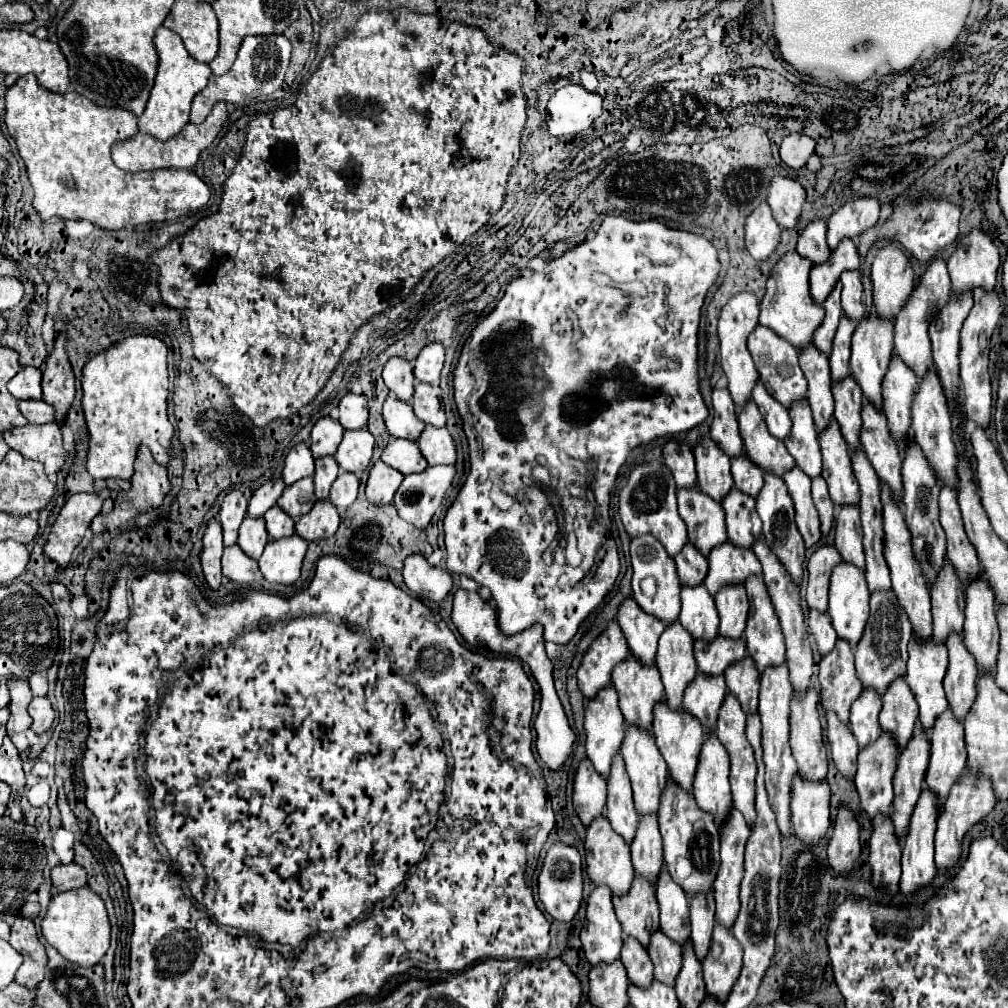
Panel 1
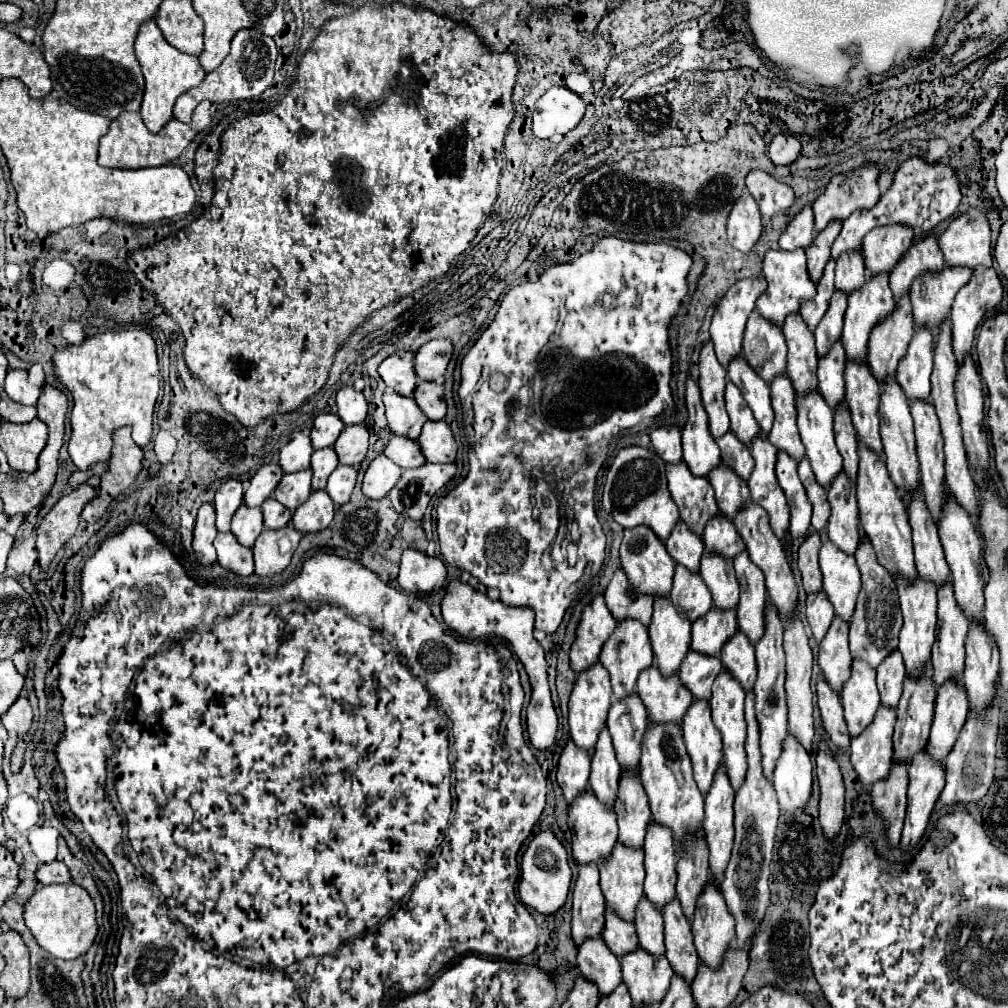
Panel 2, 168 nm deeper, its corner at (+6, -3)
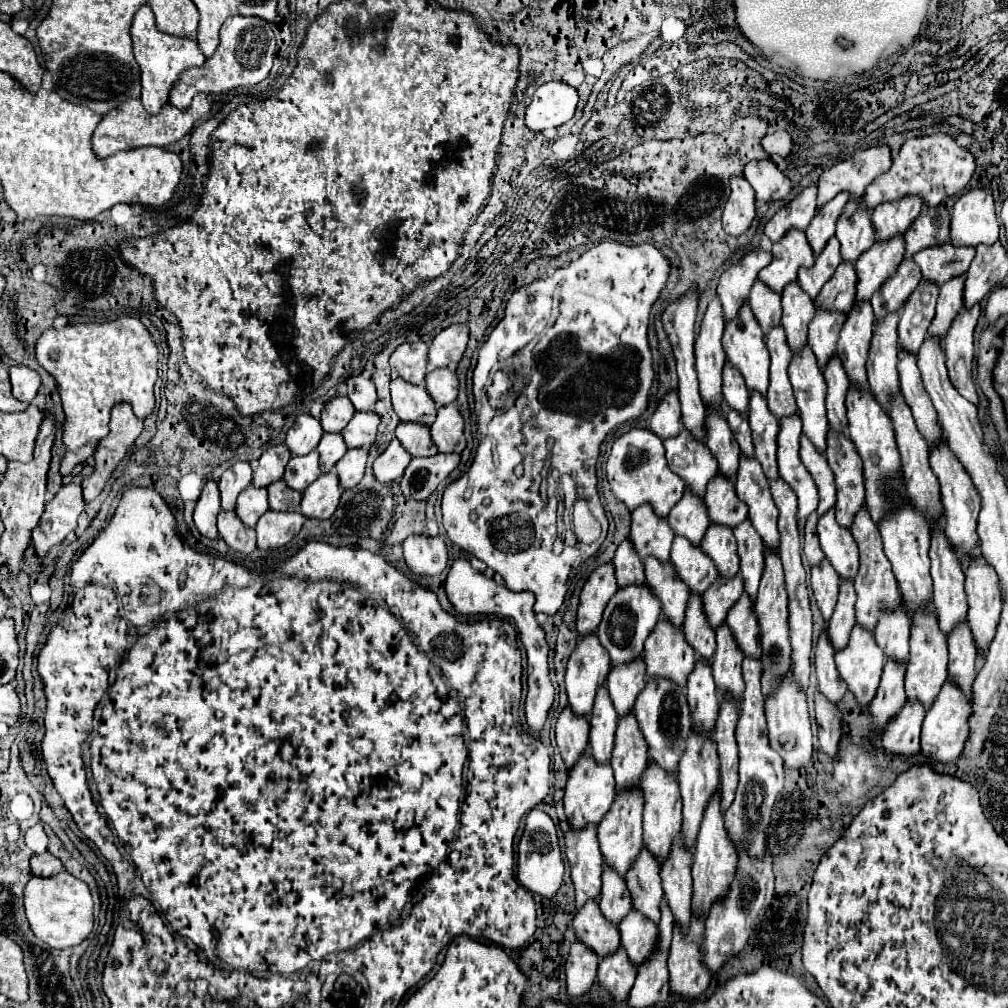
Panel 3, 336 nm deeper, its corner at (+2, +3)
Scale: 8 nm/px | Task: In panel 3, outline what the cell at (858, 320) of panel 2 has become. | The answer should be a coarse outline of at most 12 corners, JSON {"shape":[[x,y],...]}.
{"shape":[[903,236],[875,242],[857,262],[855,302],[867,302],[903,260]]}

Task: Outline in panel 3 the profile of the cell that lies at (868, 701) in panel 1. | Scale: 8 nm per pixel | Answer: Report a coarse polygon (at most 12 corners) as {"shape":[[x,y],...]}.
{"shape":[[855,626],[837,670],[859,706],[869,706],[885,656]]}

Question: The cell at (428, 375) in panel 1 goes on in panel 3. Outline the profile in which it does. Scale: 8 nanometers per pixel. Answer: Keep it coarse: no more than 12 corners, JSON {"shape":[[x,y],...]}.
{"shape":[[455,324],[429,344],[429,368],[455,370],[469,328]]}

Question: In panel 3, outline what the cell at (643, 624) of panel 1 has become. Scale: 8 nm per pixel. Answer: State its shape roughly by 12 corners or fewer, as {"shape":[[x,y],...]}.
{"shape":[[625,540],[613,558],[619,588],[645,584],[643,562]]}

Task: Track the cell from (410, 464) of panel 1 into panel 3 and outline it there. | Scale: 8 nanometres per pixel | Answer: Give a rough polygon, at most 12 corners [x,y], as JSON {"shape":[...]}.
{"shape":[[401,422],[395,430],[411,456],[433,456],[437,448],[429,428]]}

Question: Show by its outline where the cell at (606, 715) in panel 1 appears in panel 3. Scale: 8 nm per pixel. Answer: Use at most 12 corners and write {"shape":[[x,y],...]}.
{"shape":[[595,634],[581,638],[565,674],[569,706],[589,720],[611,660]]}

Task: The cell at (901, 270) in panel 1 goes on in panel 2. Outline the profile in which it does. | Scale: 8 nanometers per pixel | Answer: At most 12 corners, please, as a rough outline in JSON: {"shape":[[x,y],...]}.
{"shape":[[907,224],[863,238],[869,274],[889,274],[913,244]]}

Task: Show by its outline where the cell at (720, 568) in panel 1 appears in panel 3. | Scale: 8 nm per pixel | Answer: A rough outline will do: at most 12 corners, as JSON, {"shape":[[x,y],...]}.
{"shape":[[721,474],[707,486],[705,506],[713,524],[735,528],[747,506]]}

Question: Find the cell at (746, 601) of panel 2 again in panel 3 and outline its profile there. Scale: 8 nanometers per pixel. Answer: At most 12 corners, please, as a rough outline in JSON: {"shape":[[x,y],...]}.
{"shape":[[749,520],[733,530],[739,574],[755,602],[765,546]]}

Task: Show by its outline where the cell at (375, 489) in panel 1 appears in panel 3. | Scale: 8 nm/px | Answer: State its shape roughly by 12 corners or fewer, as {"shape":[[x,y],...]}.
{"shape":[[395,438],[373,462],[377,482],[397,482],[411,454]]}

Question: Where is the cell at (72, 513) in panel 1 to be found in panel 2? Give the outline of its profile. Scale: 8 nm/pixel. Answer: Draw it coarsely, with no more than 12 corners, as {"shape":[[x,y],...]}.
{"shape":[[81,484],[61,496],[37,528],[41,570],[75,534],[95,496]]}

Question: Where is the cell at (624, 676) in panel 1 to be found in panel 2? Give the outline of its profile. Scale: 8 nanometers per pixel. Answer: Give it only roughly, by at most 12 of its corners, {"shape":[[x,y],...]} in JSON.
{"shape":[[619,620],[599,662],[611,674],[613,698],[635,692],[653,664],[645,624]]}

